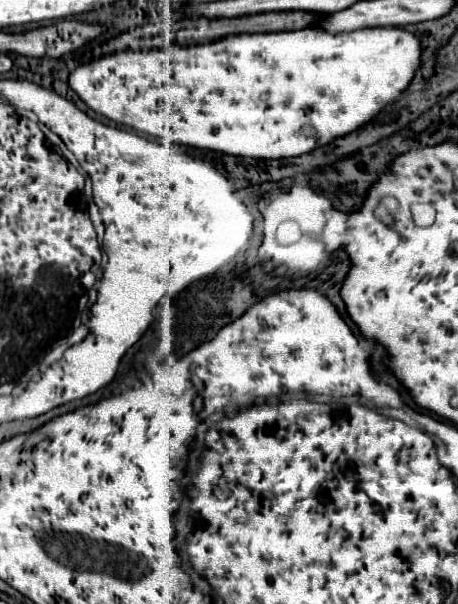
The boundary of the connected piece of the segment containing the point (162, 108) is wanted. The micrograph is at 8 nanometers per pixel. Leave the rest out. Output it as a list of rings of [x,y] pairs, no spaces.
[[[307,27],[301,31],[283,31],[283,33],[273,33],[273,35],[229,35],[213,43],[205,45],[195,45],[195,47],[179,47],[173,45],[169,49],[149,49],[149,51],[119,51],[115,55],[105,55],[101,59],[95,59],[91,63],[79,65],[71,75],[69,75],[69,87],[85,101],[93,111],[105,115],[107,119],[113,119],[117,123],[129,125],[137,131],[165,137],[175,143],[199,147],[199,149],[213,149],[219,153],[227,155],[237,155],[237,157],[259,157],[259,159],[283,159],[283,157],[297,157],[303,153],[309,153],[317,147],[327,145],[335,137],[343,137],[355,129],[359,129],[363,123],[371,121],[385,105],[397,101],[401,93],[409,87],[415,69],[419,67],[419,55],[421,55],[421,43],[415,35],[409,35],[403,29],[397,27],[373,27],[373,29],[359,29],[359,31],[349,31],[349,33],[337,33],[331,35],[323,29]]]

